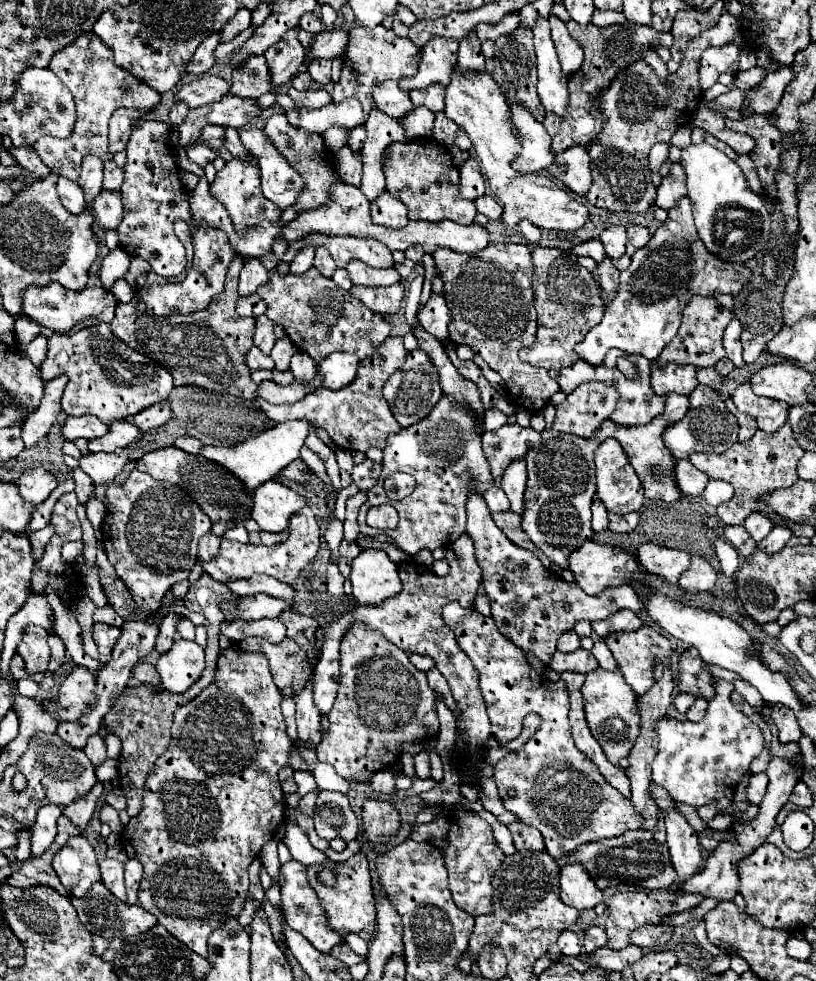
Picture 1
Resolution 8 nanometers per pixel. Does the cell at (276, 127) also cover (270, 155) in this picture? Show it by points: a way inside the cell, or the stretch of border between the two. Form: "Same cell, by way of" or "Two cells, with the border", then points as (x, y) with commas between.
Two cells, with the border (264, 130), (267, 137), (270, 137), (272, 142), (274, 142), (275, 147), (279, 148), (284, 158), (287, 158), (288, 164), (291, 164), (303, 178)

